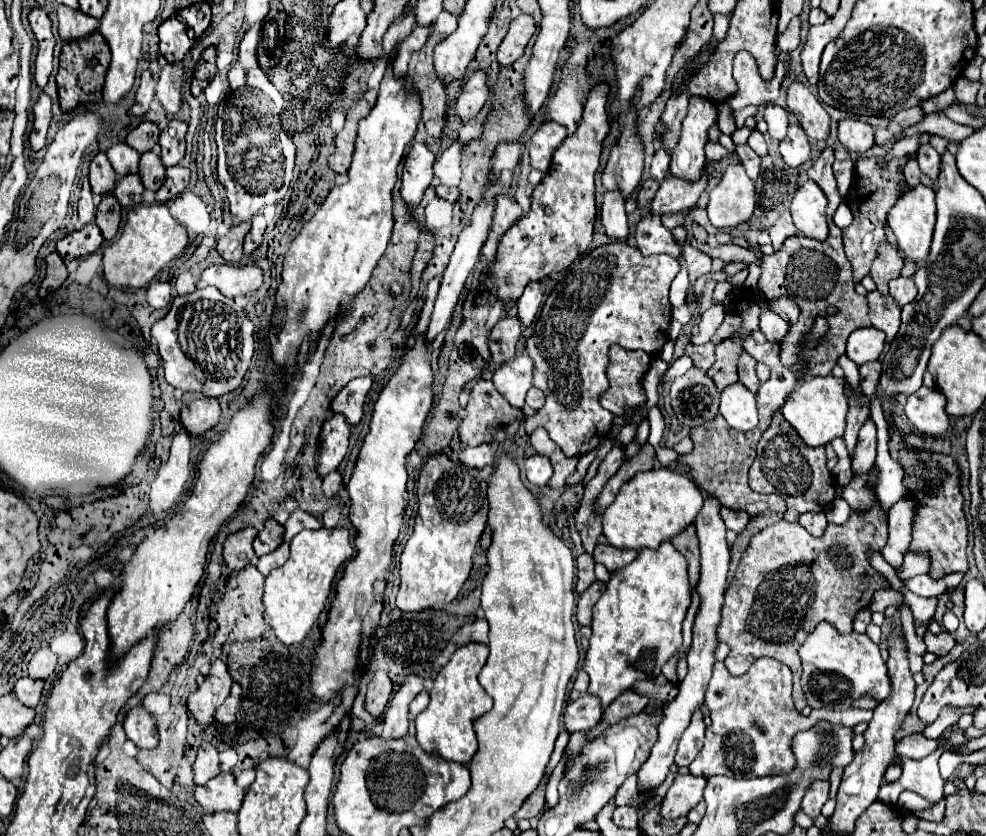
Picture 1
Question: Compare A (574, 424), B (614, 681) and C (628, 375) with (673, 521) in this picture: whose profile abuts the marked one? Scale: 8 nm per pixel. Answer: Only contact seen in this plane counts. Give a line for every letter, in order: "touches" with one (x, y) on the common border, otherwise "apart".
A: apart
B: touches (654, 549)
C: apart

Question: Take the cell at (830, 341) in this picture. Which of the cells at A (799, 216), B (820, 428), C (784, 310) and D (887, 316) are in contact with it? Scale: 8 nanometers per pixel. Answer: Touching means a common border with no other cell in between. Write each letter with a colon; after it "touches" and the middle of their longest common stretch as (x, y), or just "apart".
A: touches (827, 205)
B: touches (818, 375)
C: touches (794, 301)
D: touches (867, 310)

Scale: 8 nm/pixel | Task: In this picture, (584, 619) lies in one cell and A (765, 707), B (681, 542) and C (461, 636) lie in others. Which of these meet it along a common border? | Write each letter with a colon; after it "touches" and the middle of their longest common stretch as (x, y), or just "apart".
A: apart
B: apart
C: apart

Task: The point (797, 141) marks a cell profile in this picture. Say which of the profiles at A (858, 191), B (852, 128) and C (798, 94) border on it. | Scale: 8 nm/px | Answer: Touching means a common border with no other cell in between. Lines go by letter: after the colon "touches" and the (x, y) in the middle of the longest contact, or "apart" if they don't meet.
A: apart
B: apart
C: touches (804, 132)

